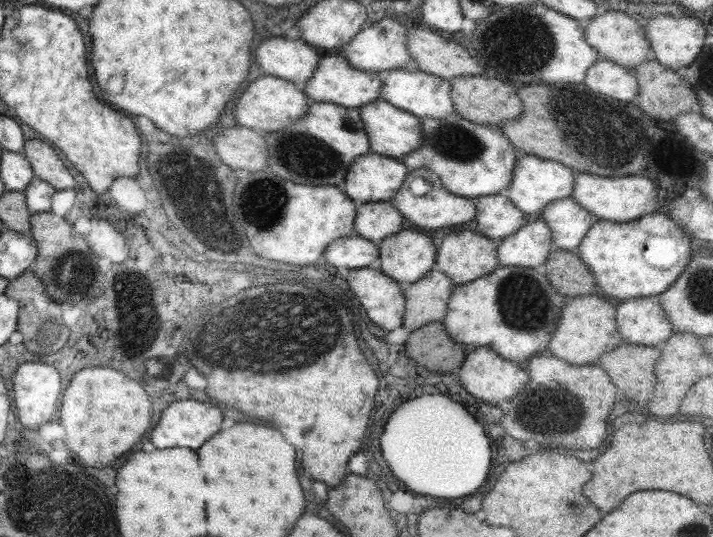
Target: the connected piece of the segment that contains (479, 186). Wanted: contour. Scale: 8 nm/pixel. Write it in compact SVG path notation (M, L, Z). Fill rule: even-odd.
M451 113L442 120L421 118L420 132L419 147L399 158L408 170L427 168L430 177L438 179L446 192L463 198L474 200L478 196L505 193L517 158L514 147L497 127L472 124Z

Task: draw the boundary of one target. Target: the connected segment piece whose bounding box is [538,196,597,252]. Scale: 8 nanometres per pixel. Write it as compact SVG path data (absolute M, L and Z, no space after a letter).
M570 196L547 203L538 215L551 230L551 242L555 249L568 252L575 251L591 223L597 220L585 208L575 204Z

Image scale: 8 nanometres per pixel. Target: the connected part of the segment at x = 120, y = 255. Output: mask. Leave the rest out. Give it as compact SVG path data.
M91 218L90 230L84 239L98 257L109 258L113 264L123 262L129 254L123 236L115 228L111 228L105 220Z

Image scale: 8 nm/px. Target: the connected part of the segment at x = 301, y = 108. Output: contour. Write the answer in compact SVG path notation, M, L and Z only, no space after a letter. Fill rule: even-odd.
M262 74L253 82L247 84L247 88L235 102L233 108L233 118L237 124L244 128L253 129L255 132L277 132L285 126L298 122L309 107L309 100L303 91L295 88L293 83L289 83L280 77Z

